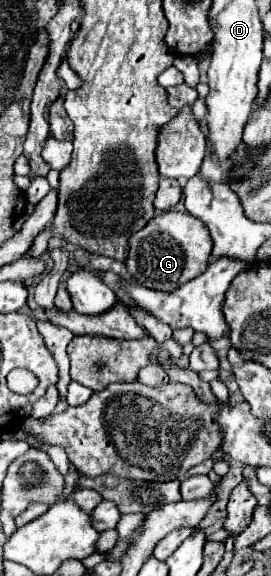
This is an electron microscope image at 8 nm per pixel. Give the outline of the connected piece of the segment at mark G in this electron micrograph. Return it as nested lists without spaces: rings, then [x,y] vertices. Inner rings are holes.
[[[164,211],[148,221],[144,229],[130,237],[130,253],[126,267],[130,275],[144,287],[158,291],[174,291],[190,279],[206,271],[212,253],[210,233],[190,213]]]

